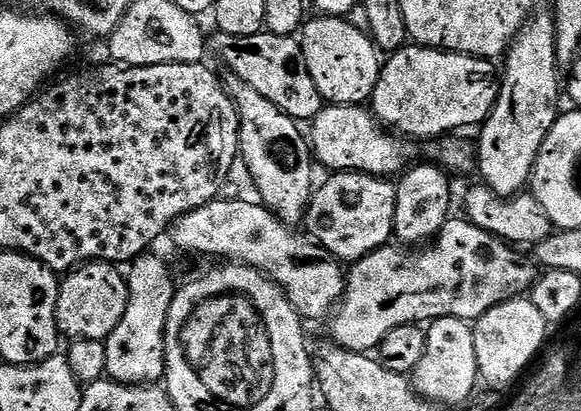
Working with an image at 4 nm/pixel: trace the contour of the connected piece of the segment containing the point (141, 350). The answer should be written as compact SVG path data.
M155 253L139 255L128 267L130 296L128 309L124 309L124 317L120 317L120 325L104 341L106 344L106 375L117 383L131 385L154 385L166 374L166 322L168 309L174 300L176 282L170 276L170 267Z

